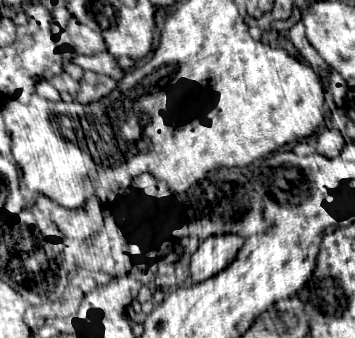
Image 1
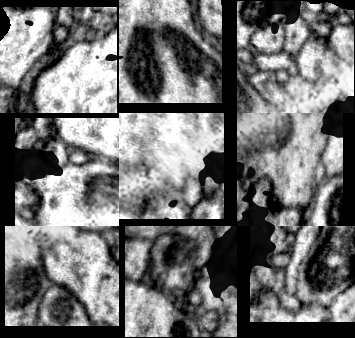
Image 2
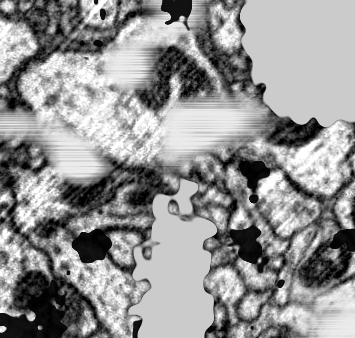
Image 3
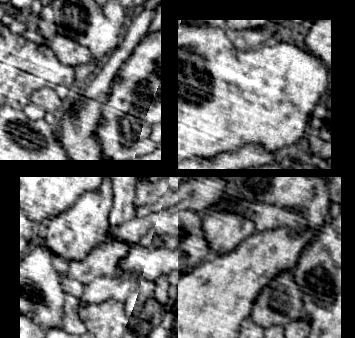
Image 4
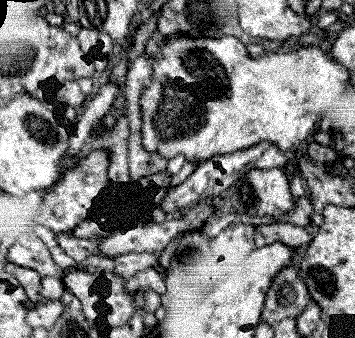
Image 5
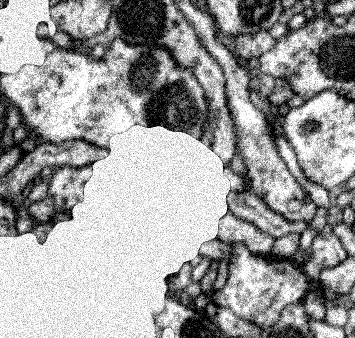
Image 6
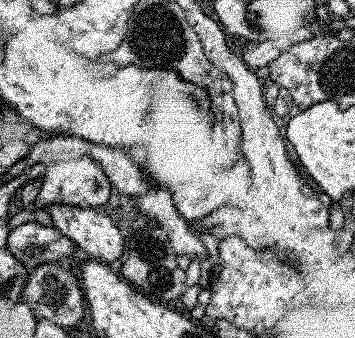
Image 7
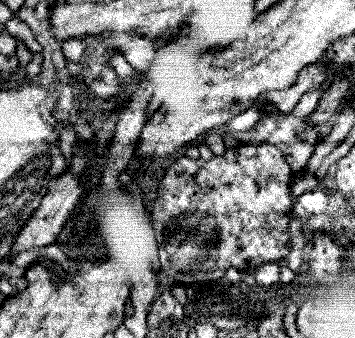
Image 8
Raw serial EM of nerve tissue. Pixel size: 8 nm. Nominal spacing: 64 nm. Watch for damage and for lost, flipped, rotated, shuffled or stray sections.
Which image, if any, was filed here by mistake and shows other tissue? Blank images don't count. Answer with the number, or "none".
8

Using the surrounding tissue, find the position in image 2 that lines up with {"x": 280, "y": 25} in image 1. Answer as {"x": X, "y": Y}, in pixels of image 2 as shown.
{"x": 85, "y": 19}

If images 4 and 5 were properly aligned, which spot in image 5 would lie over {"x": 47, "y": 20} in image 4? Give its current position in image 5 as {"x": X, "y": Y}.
{"x": 73, "y": 9}

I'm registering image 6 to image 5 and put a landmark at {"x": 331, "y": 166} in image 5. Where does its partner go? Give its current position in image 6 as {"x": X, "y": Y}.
{"x": 2, "y": 163}

